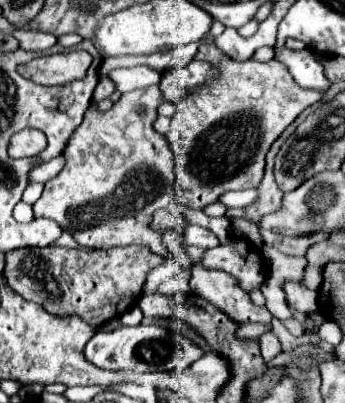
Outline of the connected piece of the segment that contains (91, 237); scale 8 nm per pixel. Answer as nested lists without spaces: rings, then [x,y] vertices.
[[[151,85],[145,89],[135,89],[123,93],[121,99],[109,111],[93,111],[87,109],[83,123],[75,129],[73,137],[69,137],[69,145],[63,149],[65,167],[57,177],[49,179],[43,187],[41,197],[35,201],[33,211],[35,217],[55,219],[63,231],[71,233],[75,241],[83,247],[91,249],[109,249],[119,245],[147,245],[153,253],[161,257],[169,257],[165,241],[155,231],[149,231],[147,225],[151,215],[157,209],[165,209],[177,197],[177,175],[173,173],[173,151],[169,149],[169,141],[153,129],[157,119],[157,107],[163,97],[159,85]]]

